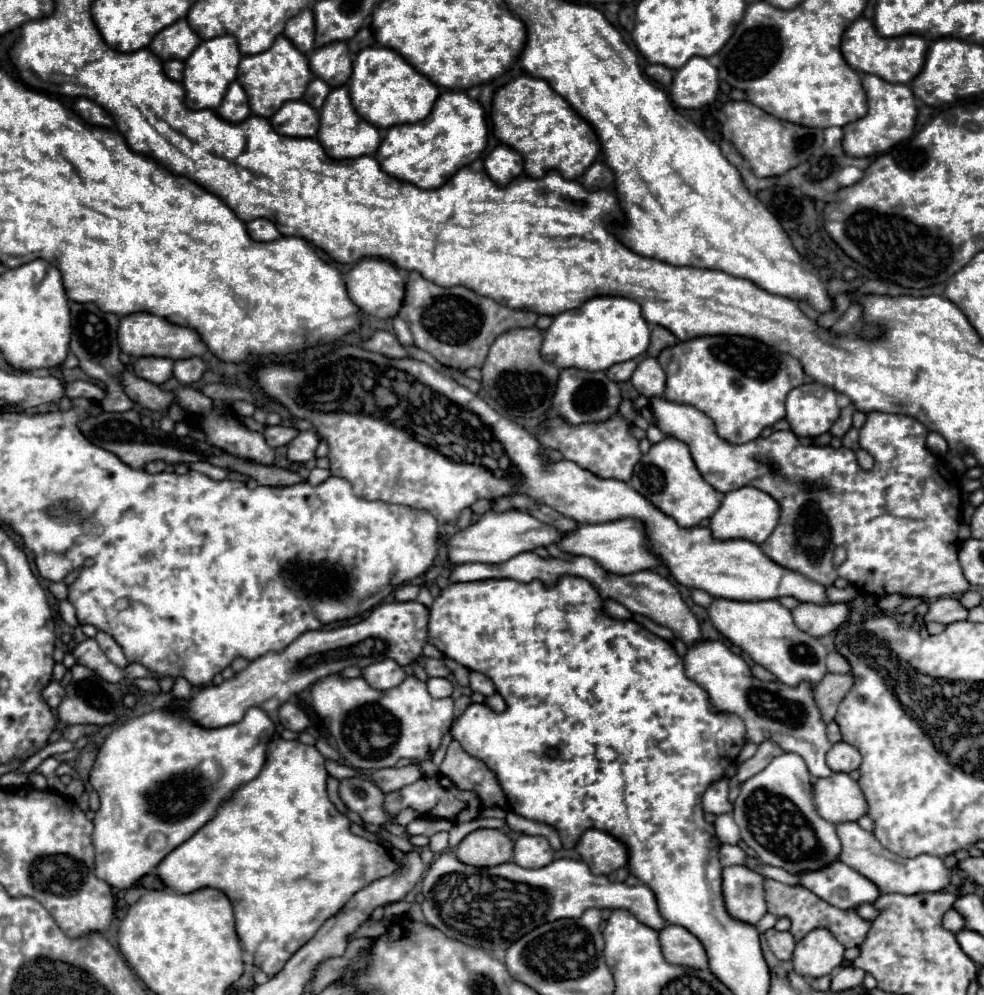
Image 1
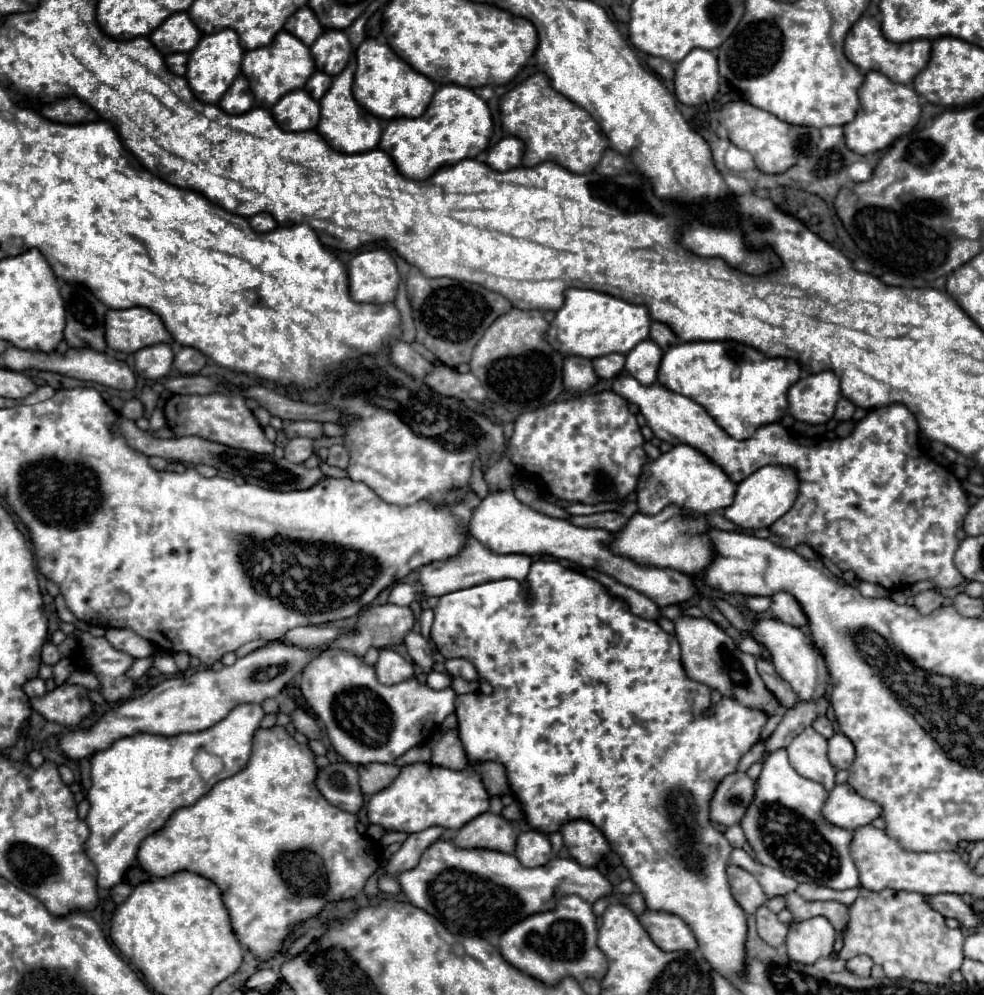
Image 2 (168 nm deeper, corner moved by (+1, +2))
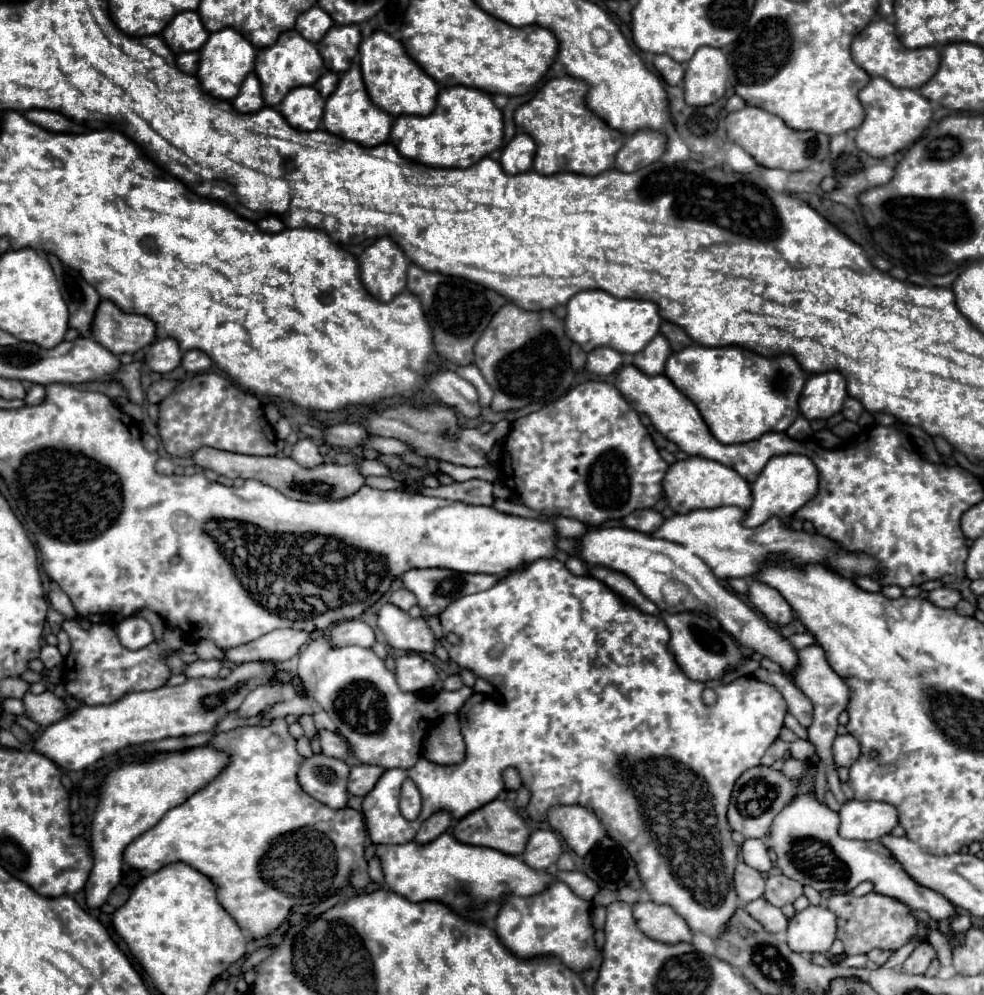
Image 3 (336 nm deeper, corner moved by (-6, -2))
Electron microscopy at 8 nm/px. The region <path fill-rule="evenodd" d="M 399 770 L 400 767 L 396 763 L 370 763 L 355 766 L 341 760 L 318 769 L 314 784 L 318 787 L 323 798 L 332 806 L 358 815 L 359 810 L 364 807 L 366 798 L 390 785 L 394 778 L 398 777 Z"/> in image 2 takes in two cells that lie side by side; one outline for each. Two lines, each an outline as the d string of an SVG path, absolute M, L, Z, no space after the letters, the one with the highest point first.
M343 760L318 769L314 784L332 806L358 815L366 801L359 785L357 767Z
M370 763L357 765L356 767L359 775L359 785L366 798L384 790L394 781L394 778L398 777L400 770L396 763Z

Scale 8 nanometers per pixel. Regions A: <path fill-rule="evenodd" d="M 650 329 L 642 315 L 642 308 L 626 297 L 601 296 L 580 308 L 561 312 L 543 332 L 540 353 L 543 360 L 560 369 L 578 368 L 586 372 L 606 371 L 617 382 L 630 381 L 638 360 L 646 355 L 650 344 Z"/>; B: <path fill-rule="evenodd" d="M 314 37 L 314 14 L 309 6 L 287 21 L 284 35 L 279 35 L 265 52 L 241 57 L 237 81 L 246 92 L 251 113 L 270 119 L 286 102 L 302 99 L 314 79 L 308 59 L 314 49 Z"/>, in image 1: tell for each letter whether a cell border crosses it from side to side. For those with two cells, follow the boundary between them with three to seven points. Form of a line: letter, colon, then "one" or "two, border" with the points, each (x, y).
A: two, border (637, 360), (633, 358), (619, 361), (613, 363), (605, 370)
B: two, border (283, 35), (299, 50), (308, 54)

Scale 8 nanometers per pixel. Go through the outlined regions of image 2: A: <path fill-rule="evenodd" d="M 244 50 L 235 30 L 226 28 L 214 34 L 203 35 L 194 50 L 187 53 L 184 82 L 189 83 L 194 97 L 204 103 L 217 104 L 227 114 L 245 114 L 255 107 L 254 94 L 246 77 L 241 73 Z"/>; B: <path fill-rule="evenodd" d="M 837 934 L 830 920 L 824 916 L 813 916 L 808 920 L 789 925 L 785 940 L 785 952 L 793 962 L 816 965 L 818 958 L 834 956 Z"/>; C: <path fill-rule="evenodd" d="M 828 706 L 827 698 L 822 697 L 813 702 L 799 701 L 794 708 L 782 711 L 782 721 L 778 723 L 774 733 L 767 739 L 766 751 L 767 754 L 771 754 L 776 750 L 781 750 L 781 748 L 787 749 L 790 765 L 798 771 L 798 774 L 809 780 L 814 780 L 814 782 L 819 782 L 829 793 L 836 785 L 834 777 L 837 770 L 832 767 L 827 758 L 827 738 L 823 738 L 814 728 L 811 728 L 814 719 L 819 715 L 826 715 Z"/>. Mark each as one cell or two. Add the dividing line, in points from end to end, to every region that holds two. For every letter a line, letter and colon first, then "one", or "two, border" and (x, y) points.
A: two, border (241, 73), (230, 83), (229, 88), (217, 103)
B: one
C: two, border (810, 727), (807, 726), (798, 733), (791, 740), (787, 748)

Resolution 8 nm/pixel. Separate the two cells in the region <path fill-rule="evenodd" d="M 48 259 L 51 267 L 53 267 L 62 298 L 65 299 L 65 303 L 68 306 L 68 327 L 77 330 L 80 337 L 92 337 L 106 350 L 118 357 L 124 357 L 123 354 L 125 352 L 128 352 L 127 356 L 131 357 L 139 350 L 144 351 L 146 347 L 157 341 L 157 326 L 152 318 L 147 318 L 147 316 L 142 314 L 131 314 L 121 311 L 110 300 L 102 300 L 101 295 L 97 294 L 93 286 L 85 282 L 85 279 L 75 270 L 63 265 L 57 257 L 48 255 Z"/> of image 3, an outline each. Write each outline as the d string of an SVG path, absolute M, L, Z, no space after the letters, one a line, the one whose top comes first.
M48 255L48 259L62 298L68 306L68 327L77 330L80 337L91 338L94 318L102 301L101 295L97 294L93 286L85 282L75 270L63 265L57 257Z
M102 300L92 326L92 338L106 350L129 357L157 341L157 326L152 318L121 311L110 300Z

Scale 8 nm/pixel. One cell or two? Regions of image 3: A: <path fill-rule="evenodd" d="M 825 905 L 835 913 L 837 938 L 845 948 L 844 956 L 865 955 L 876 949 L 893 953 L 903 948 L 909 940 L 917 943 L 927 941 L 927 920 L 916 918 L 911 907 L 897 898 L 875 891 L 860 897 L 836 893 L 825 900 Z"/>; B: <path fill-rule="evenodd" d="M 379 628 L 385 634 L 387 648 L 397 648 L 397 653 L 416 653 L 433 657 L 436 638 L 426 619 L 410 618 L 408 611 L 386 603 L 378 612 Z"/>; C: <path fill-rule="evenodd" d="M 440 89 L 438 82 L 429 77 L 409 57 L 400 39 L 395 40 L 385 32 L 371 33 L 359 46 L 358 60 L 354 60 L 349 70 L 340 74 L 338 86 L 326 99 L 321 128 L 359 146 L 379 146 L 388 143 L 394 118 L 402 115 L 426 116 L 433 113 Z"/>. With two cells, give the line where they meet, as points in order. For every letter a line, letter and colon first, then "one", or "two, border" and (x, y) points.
A: one
B: one
C: two, border (358, 59), (361, 77), (369, 100), (393, 118)

